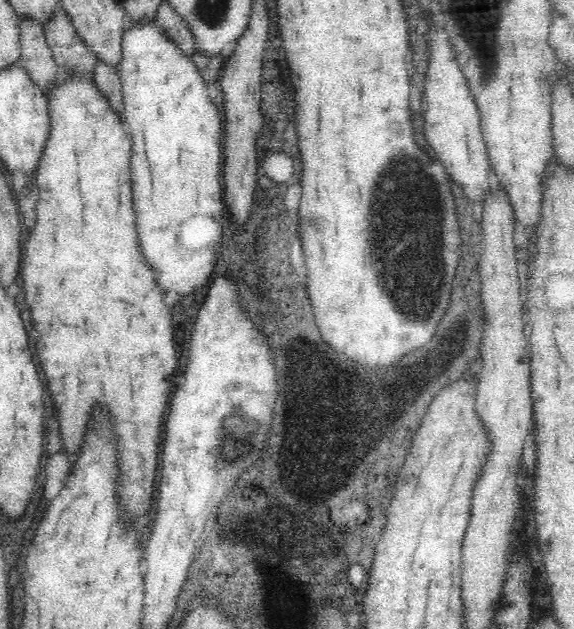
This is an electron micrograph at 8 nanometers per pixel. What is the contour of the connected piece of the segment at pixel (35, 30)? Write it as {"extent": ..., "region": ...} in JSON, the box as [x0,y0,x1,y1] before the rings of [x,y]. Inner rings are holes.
{"extent":[18,16,57,90],"region":[[[22,16],[20,24],[21,52],[18,63],[27,69],[29,77],[45,90],[57,80],[57,63],[47,43],[44,28],[37,19]]]}

